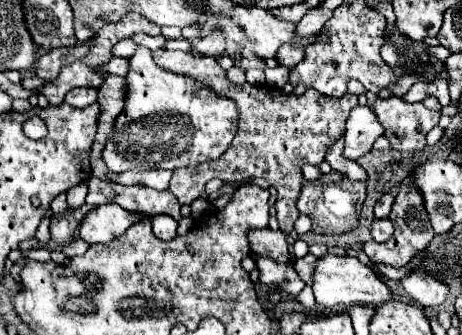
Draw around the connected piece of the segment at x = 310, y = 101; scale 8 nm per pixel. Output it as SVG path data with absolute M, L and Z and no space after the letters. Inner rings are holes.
M157 50L153 52L153 60L159 68L169 70L173 74L193 76L195 82L209 86L217 96L225 96L235 100L237 104L237 134L229 146L229 150L217 162L205 162L205 166L191 166L173 170L173 178L169 190L177 196L179 204L191 204L203 192L203 186L219 178L223 182L239 182L247 178L263 178L277 190L277 222L279 230L289 234L293 230L299 212L295 202L299 198L299 190L303 184L301 166L315 164L319 166L325 160L327 148L345 132L345 122L349 118L351 108L357 106L357 96L345 94L343 98L321 96L317 90L307 90L303 96L283 96L279 90L263 86L241 84L235 86L225 78L225 70L219 68L215 58L195 58L189 52L171 52Z

